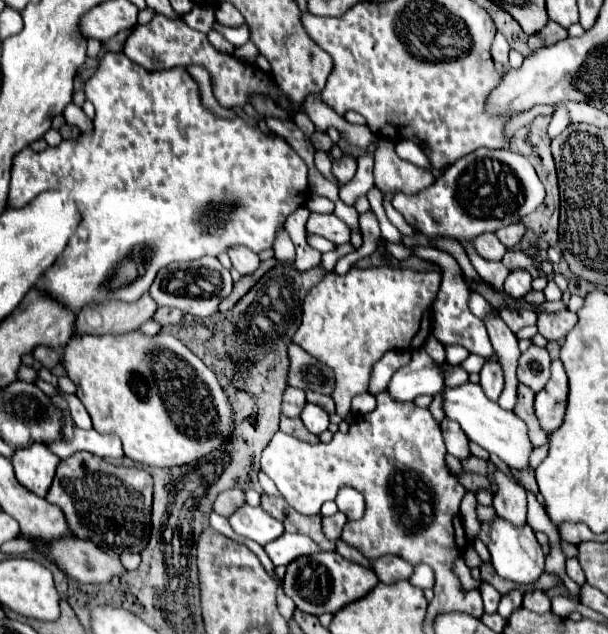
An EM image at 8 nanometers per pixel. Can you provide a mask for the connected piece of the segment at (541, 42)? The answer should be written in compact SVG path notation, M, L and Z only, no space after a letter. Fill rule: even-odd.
M549 22L547 24L547 28L543 28L539 34L535 34L535 36L529 36L529 48L535 52L535 50L539 50L539 48L543 48L543 46L551 46L551 44L555 44L555 42L559 42L559 40L565 40L569 34L567 34L567 30L563 30L559 24L555 24L555 22Z

